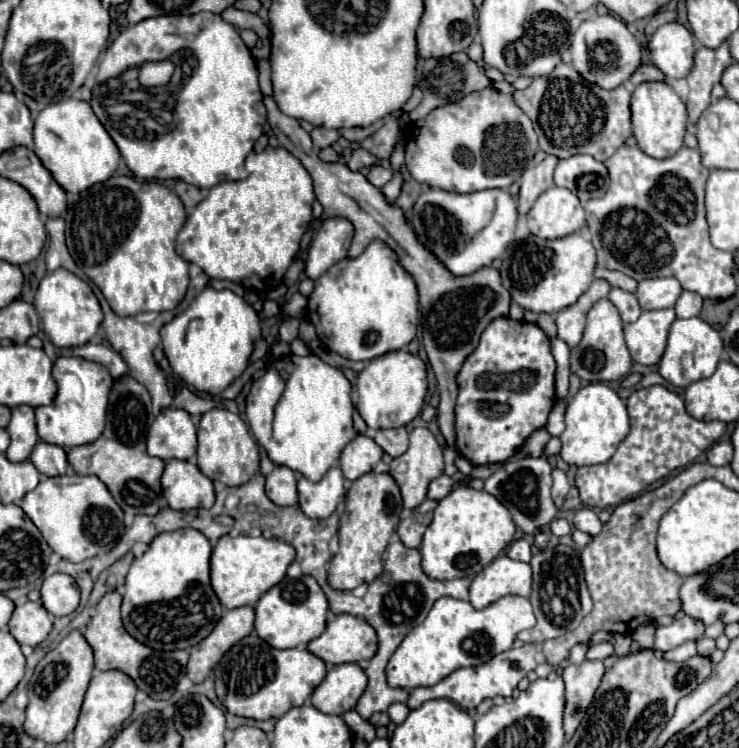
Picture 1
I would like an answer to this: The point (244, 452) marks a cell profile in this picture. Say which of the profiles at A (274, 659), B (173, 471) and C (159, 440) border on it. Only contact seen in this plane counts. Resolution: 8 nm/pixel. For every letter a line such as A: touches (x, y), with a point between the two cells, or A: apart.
A: apart
B: touches (202, 472)
C: touches (196, 440)

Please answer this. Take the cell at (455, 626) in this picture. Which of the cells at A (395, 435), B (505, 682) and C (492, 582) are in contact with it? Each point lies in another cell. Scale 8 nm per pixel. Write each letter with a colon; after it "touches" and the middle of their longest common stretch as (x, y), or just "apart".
A: apart
B: touches (459, 668)
C: touches (497, 600)

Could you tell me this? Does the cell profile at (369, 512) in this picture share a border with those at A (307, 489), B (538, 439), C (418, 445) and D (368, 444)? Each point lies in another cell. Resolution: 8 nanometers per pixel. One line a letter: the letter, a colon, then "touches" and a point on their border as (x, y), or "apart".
A: touches (345, 495)
B: apart
C: touches (398, 487)
D: touches (363, 475)

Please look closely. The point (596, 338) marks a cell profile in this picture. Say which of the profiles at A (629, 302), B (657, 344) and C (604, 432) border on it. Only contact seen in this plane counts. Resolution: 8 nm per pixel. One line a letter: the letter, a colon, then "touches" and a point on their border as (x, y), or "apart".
A: touches (616, 308)
B: touches (625, 344)
C: touches (596, 381)

